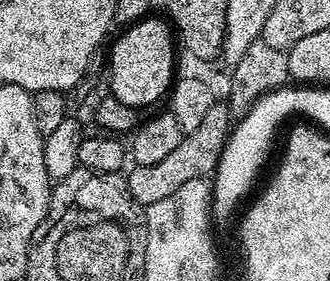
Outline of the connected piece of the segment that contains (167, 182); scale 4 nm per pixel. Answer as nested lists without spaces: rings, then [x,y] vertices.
[[[216,100],[213,108],[209,108],[209,116],[201,120],[201,128],[184,133],[181,144],[165,156],[165,160],[157,164],[145,164],[144,166],[132,165],[126,171],[125,185],[131,194],[131,199],[140,207],[146,208],[157,204],[157,200],[165,200],[165,196],[173,196],[181,184],[189,184],[194,178],[210,179],[214,175],[219,161],[227,147],[228,137],[233,129],[231,111],[227,109],[227,103],[223,100]]]

